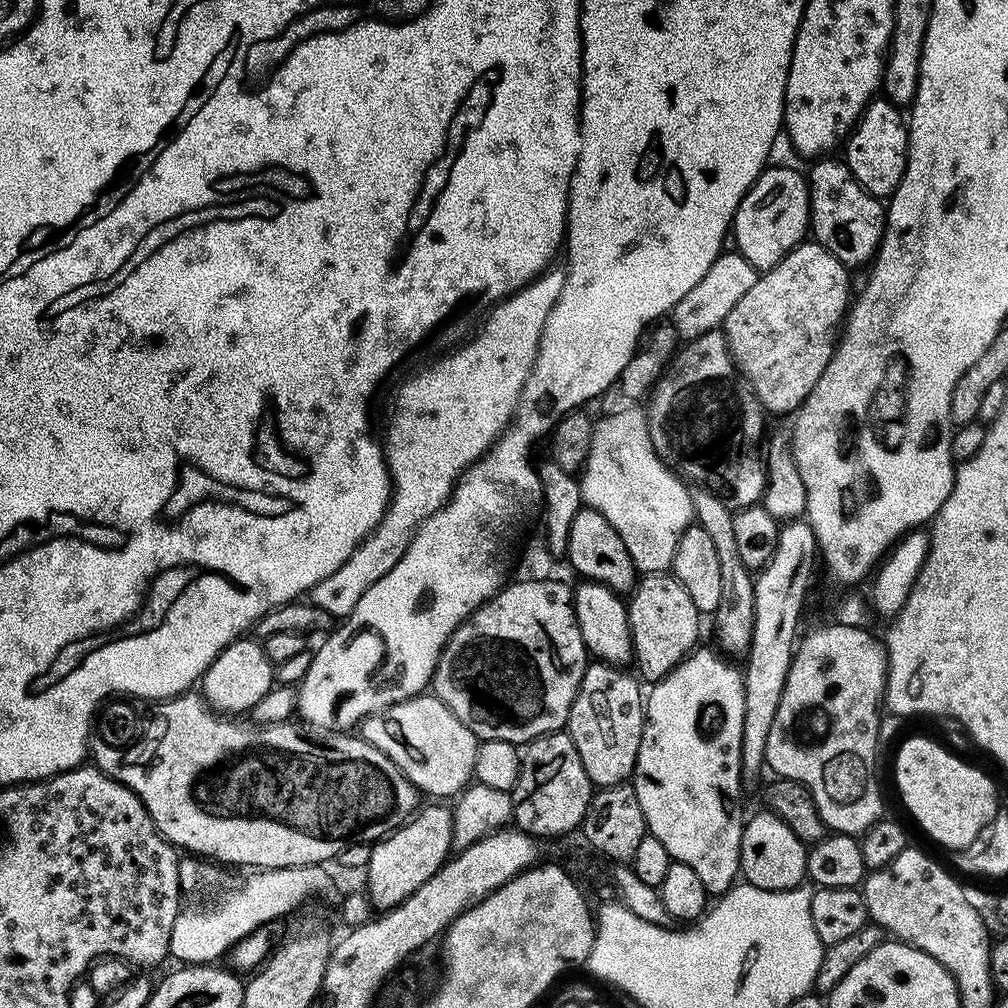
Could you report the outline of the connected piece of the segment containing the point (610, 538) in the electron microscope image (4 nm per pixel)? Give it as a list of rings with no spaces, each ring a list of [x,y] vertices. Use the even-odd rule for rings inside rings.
[[[584,506],[581,507],[578,514],[574,514],[574,522],[570,526],[570,542],[568,543],[568,551],[566,553],[567,560],[569,566],[577,572],[577,577],[583,578],[585,581],[600,583],[614,593],[629,593],[635,587],[638,579],[638,569],[630,558],[629,551],[626,550],[626,544],[619,537],[618,530],[614,530],[614,526],[610,526],[610,522],[606,522],[606,518],[597,508]]]

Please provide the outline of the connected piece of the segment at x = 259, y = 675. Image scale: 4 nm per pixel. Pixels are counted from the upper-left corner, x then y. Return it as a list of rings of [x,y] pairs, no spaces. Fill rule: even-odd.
[[[237,638],[217,654],[198,681],[208,707],[217,714],[248,714],[274,687],[274,663],[259,639]]]

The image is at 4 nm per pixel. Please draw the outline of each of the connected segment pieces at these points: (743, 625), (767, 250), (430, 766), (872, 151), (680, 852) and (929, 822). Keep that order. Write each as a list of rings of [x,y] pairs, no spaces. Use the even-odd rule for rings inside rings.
[[[705,488],[693,495],[693,513],[698,526],[713,539],[714,550],[717,551],[718,557],[718,570],[721,571],[721,597],[718,610],[714,614],[716,628],[720,631],[719,651],[732,658],[743,657],[752,645],[755,590],[753,575],[740,559],[735,546],[733,511],[712,489]]]
[[[765,167],[752,189],[744,195],[732,219],[731,235],[736,236],[735,251],[757,270],[778,266],[786,254],[805,243],[810,232],[810,198],[805,173],[792,168]]]
[[[421,694],[394,704],[386,714],[365,716],[359,735],[382,750],[416,789],[428,798],[459,797],[476,770],[478,737],[434,694]]]
[[[887,98],[873,99],[860,115],[855,128],[848,133],[842,159],[854,178],[871,196],[891,197],[902,182],[908,161],[908,130],[901,109]],[[848,144],[848,145],[847,145]]]
[[[703,646],[693,648],[685,660],[678,662],[678,666],[674,666],[674,670],[670,670],[670,674],[666,674],[651,685],[652,693],[649,696],[647,693],[644,706],[644,729],[642,730],[642,742],[636,759],[634,787],[638,794],[638,806],[642,806],[642,814],[646,818],[647,835],[658,838],[658,842],[662,842],[662,846],[666,846],[666,850],[672,855],[675,863],[690,866],[690,870],[694,870],[694,874],[698,874],[702,886],[706,886],[706,890],[710,894],[723,894],[738,880],[740,843],[742,842],[742,834],[746,823],[746,811],[744,812],[744,804],[740,801],[740,784],[742,785],[744,780],[744,771],[742,770],[742,722],[746,718],[746,694],[744,693],[743,671],[739,667],[735,668],[732,665],[735,663],[721,655],[715,647],[712,648],[703,648]]]
[[[910,736],[903,744],[896,754],[896,788],[900,791],[901,802],[908,807],[909,814],[920,823],[921,830],[930,839],[937,840],[947,850],[959,850],[976,835],[976,829],[992,816],[992,788],[978,772],[964,767],[962,758],[945,756],[935,744],[913,740]]]

